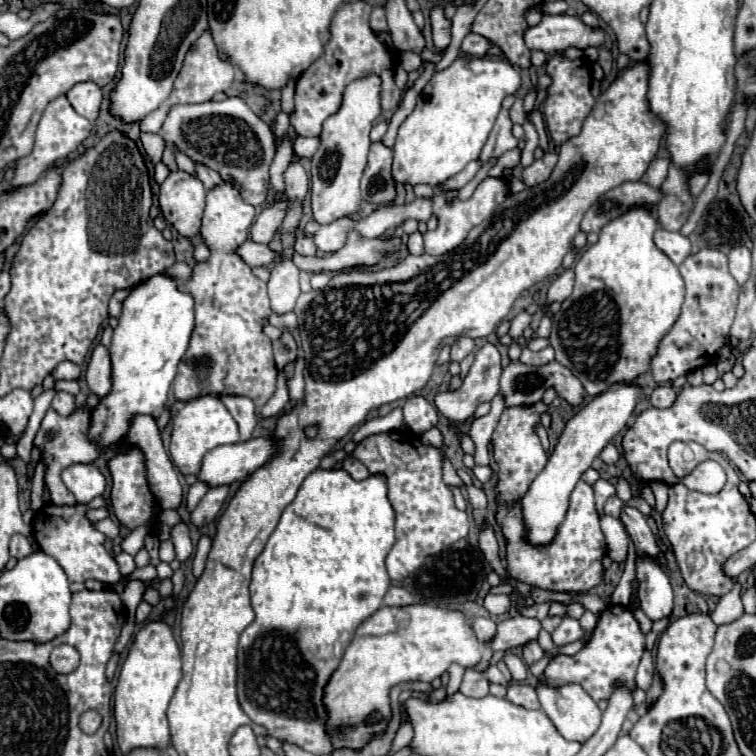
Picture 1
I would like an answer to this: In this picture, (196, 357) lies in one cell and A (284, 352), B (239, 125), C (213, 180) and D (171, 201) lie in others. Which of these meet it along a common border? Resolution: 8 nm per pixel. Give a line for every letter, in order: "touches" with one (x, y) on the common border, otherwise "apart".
A: touches (273, 356)
B: touches (240, 194)
C: touches (215, 187)
D: touches (203, 212)

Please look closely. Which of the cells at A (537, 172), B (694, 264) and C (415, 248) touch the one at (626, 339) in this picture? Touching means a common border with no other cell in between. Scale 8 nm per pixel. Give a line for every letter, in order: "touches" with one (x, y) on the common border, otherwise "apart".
A: apart
B: touches (676, 318)
C: apart

